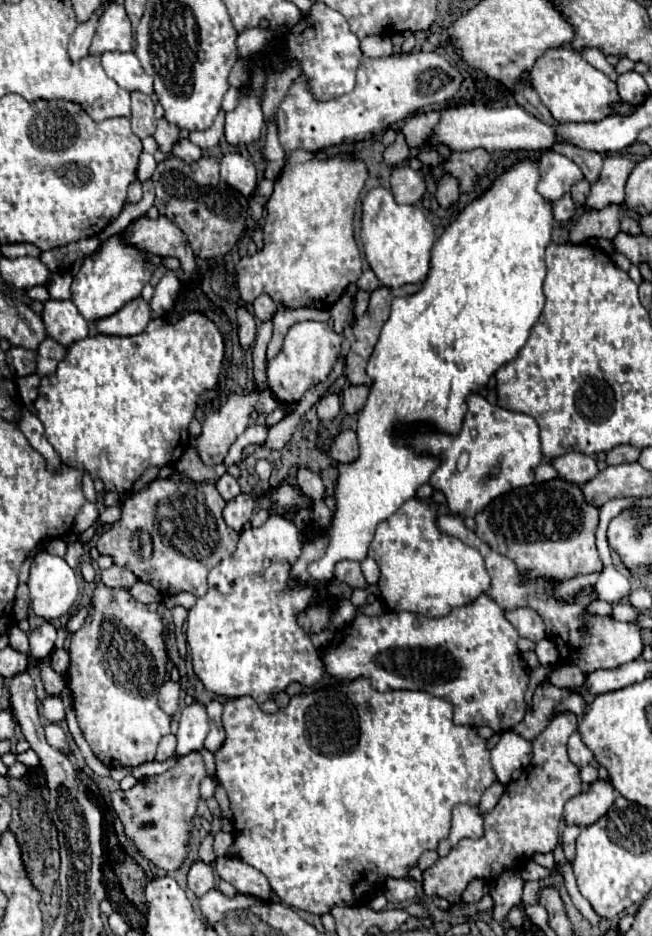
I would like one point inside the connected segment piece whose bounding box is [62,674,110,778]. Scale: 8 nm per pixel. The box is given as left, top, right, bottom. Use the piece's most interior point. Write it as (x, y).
(97, 767)

